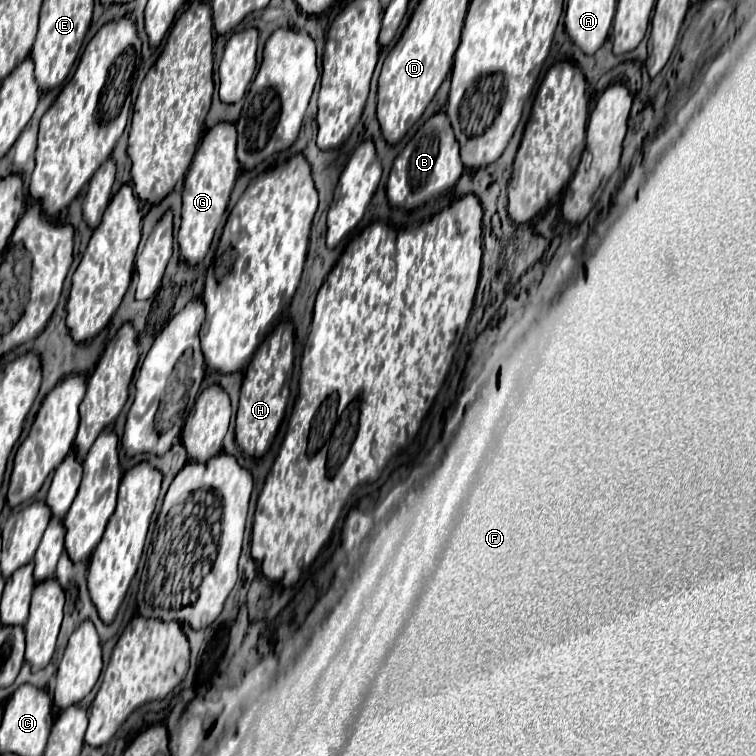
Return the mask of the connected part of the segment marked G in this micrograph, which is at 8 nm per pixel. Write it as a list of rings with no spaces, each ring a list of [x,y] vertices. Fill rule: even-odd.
[[[222,122],[216,124],[212,130],[206,132],[204,140],[198,146],[194,162],[184,178],[182,190],[182,224],[178,230],[178,244],[182,260],[194,268],[198,262],[204,260],[214,232],[226,212],[230,192],[234,188],[236,176],[240,172],[240,164],[236,158],[236,128],[234,124]]]

